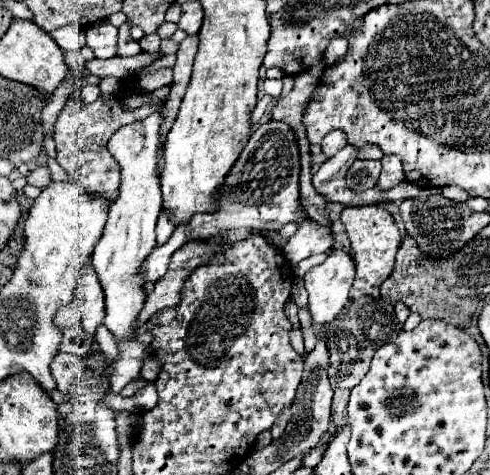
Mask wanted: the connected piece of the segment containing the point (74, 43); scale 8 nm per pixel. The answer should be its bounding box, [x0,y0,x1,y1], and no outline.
[51,25,85,51]

